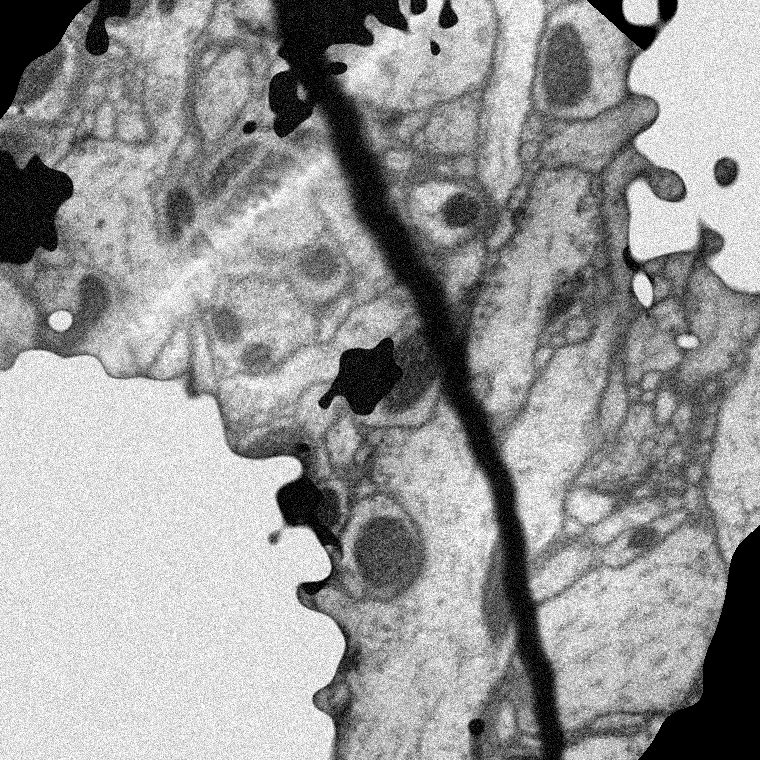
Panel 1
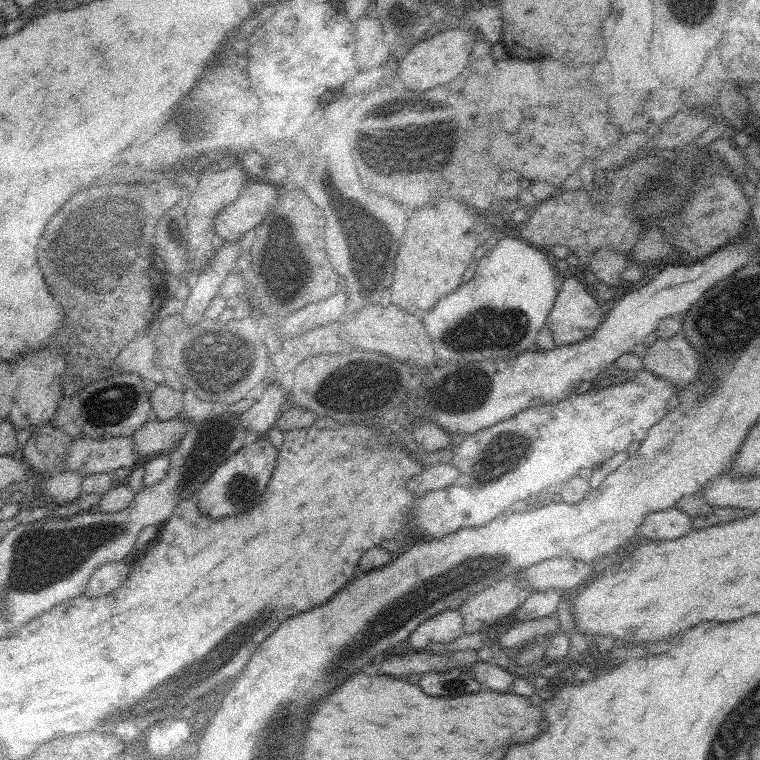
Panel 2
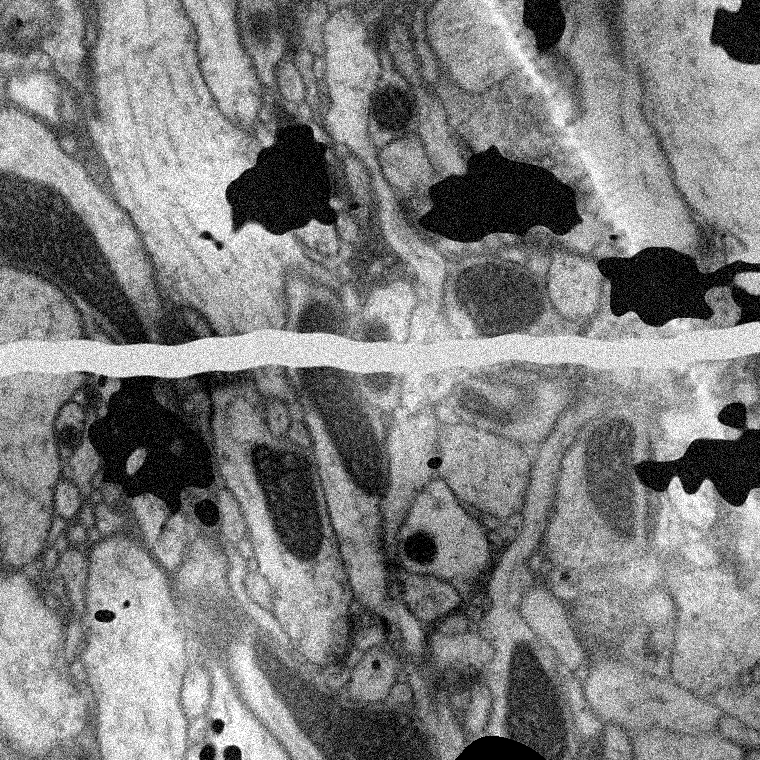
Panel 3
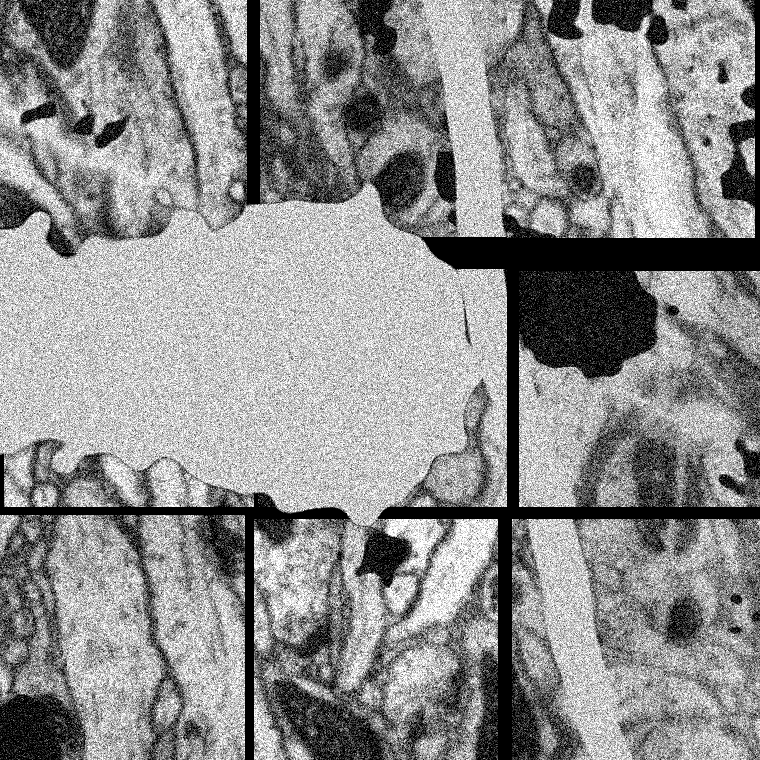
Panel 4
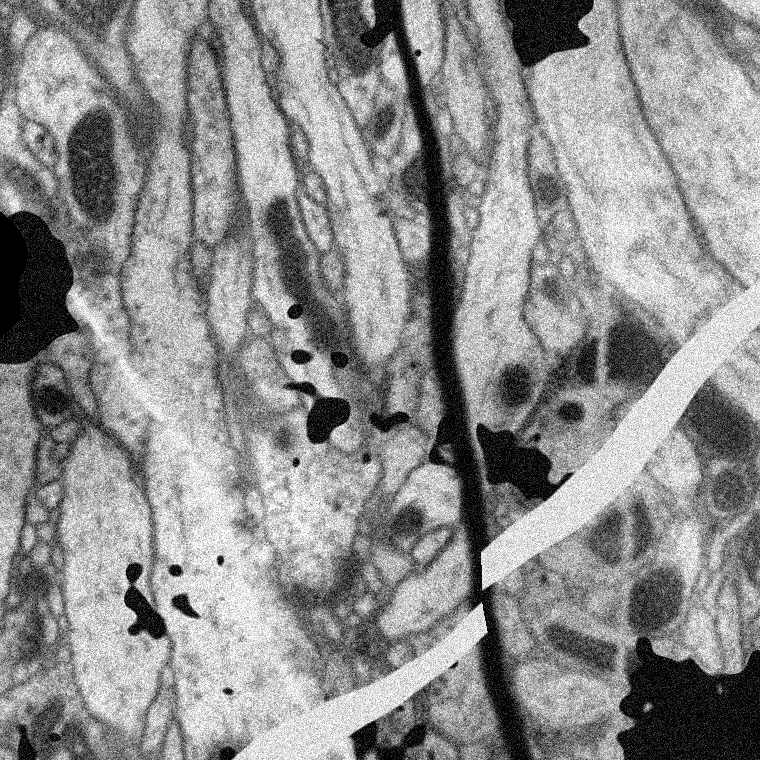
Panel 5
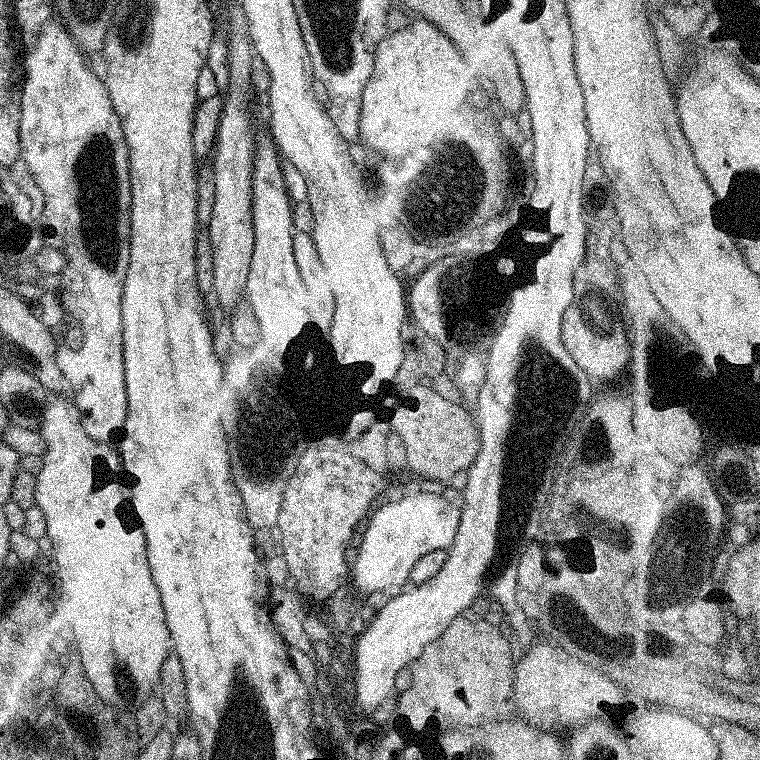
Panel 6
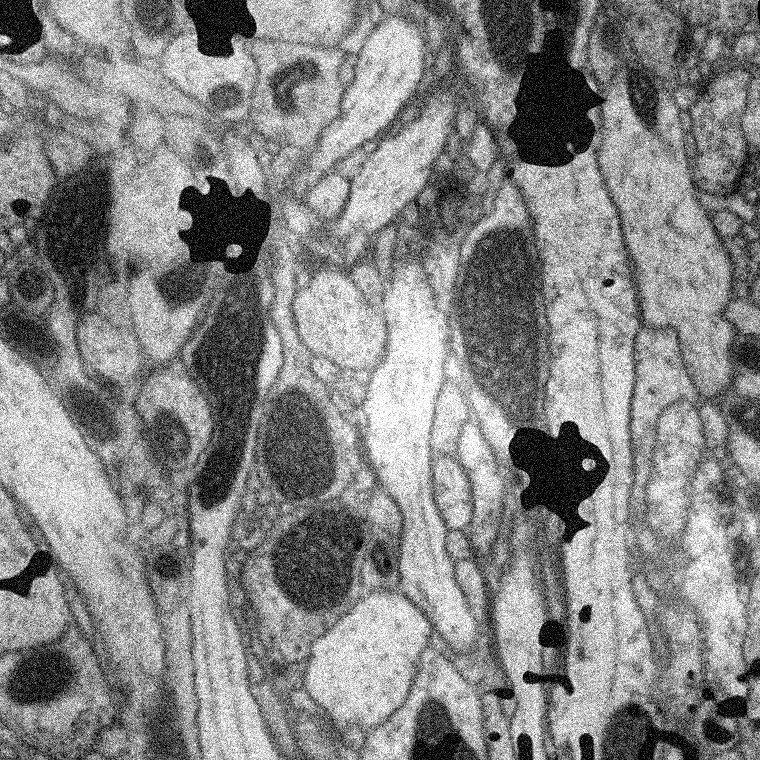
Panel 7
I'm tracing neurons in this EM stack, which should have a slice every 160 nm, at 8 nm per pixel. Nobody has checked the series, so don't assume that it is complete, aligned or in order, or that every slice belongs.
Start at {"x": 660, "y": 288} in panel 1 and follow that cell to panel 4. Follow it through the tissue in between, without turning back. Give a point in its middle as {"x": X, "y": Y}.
{"x": 168, "y": 706}

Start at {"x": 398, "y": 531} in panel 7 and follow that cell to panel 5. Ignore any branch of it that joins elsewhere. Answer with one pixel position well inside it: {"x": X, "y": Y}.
{"x": 416, "y": 241}

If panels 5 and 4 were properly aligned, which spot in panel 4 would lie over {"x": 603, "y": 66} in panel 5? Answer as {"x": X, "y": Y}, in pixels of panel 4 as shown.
{"x": 642, "y": 64}

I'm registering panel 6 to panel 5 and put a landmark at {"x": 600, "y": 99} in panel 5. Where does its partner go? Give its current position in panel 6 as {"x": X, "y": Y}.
{"x": 641, "y": 112}

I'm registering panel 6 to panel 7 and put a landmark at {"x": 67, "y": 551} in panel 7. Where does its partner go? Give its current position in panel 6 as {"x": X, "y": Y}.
{"x": 703, "y": 212}

